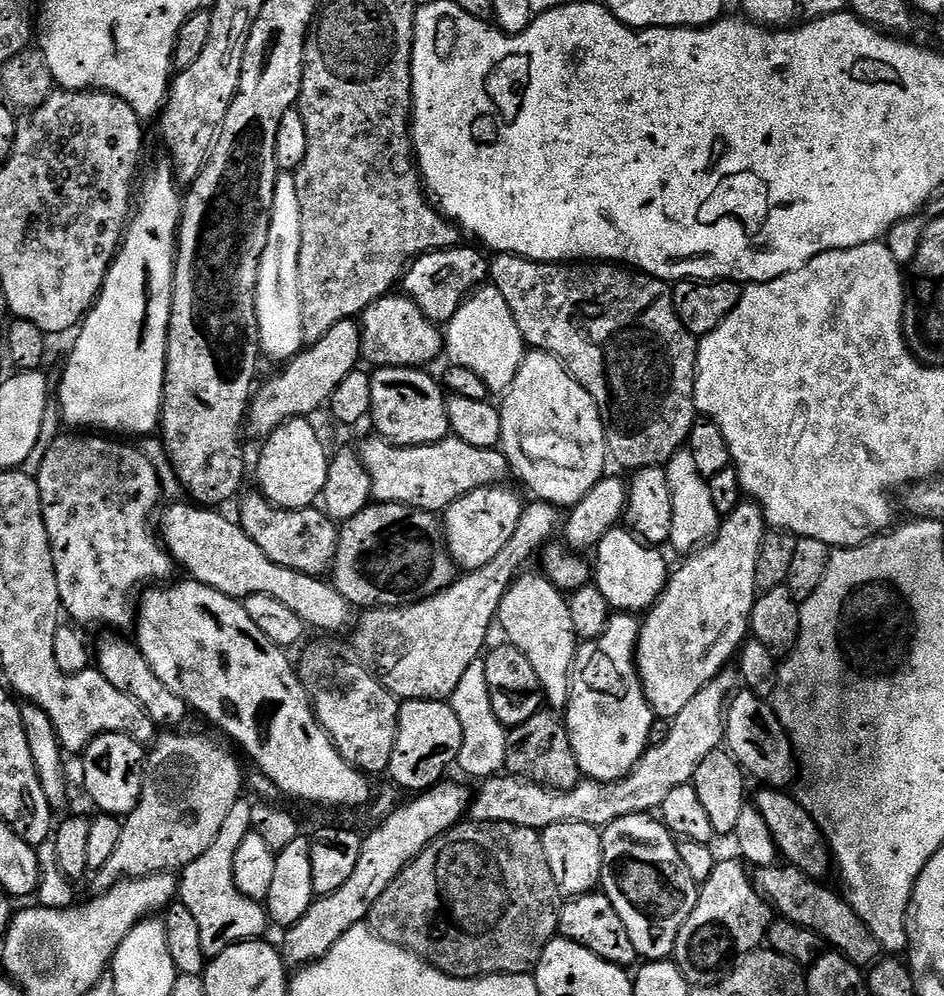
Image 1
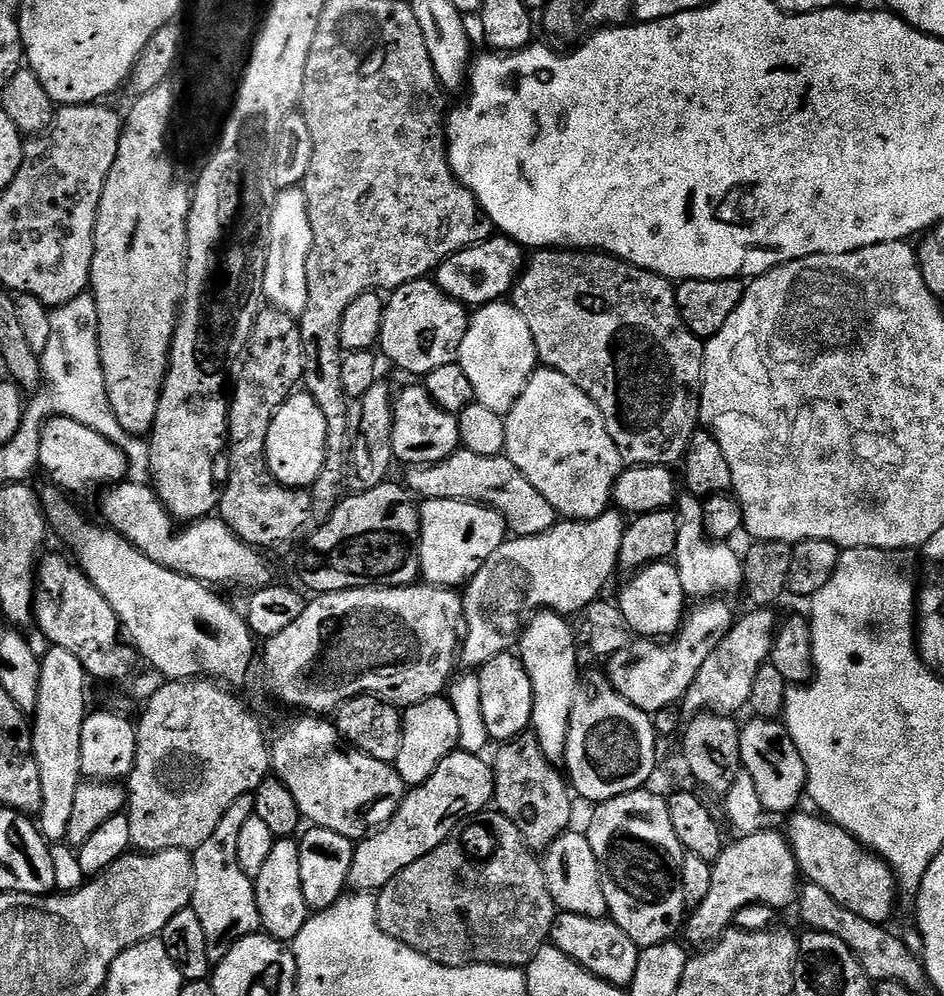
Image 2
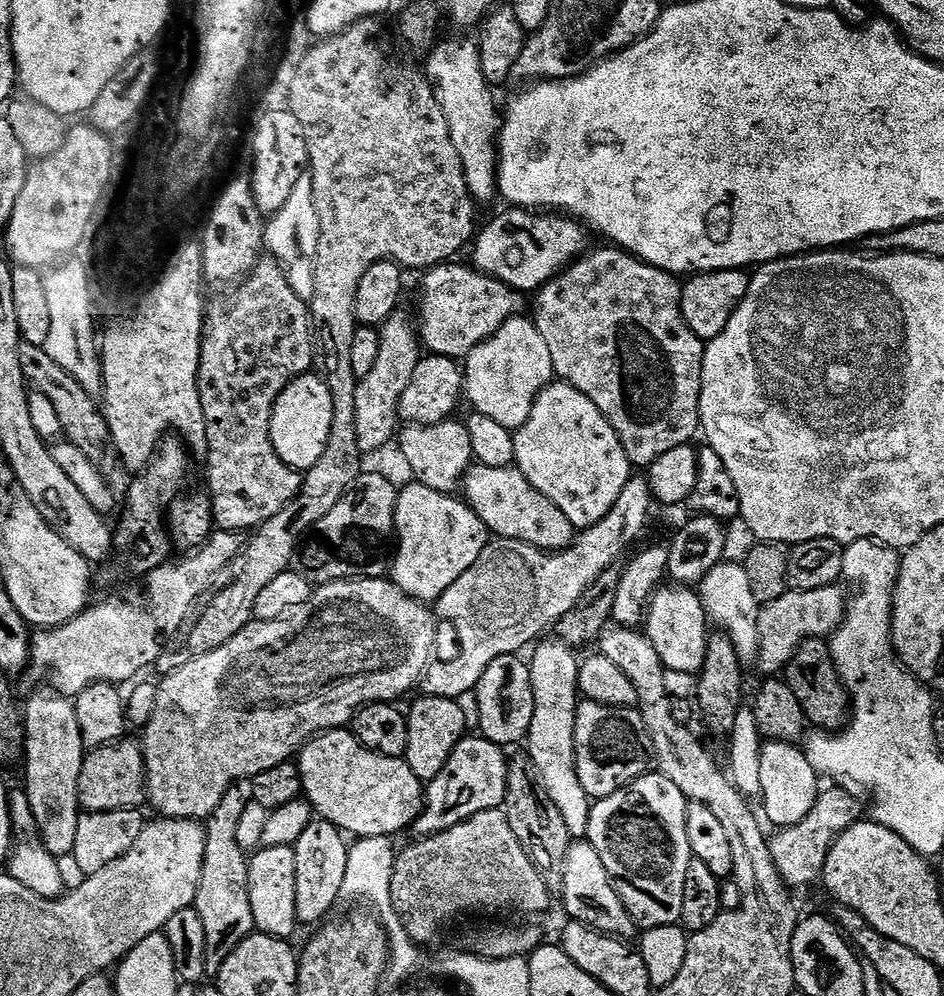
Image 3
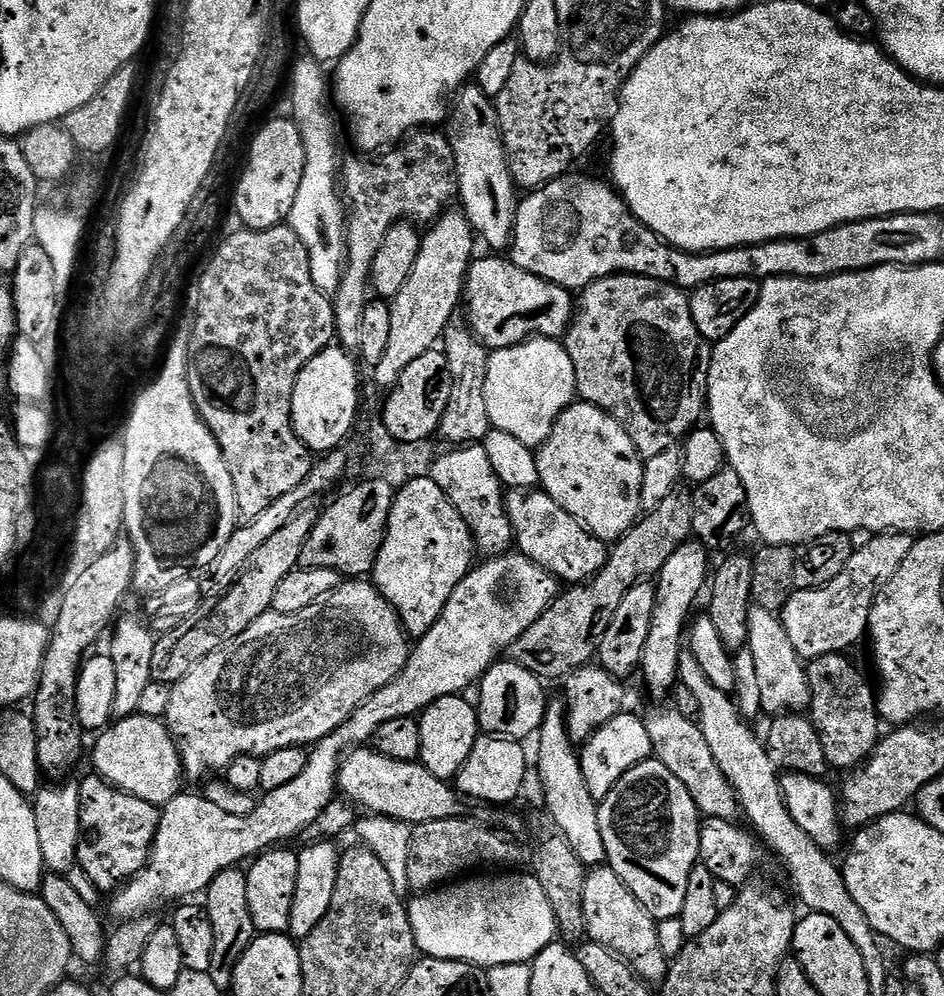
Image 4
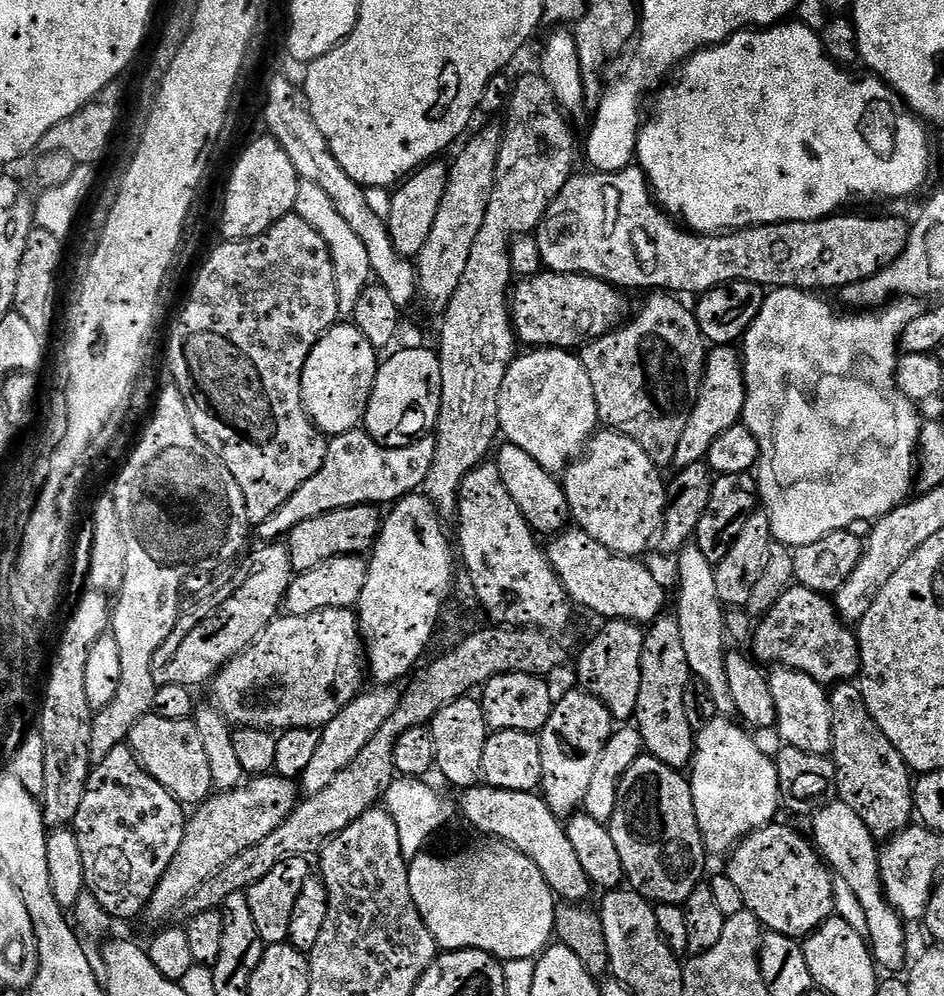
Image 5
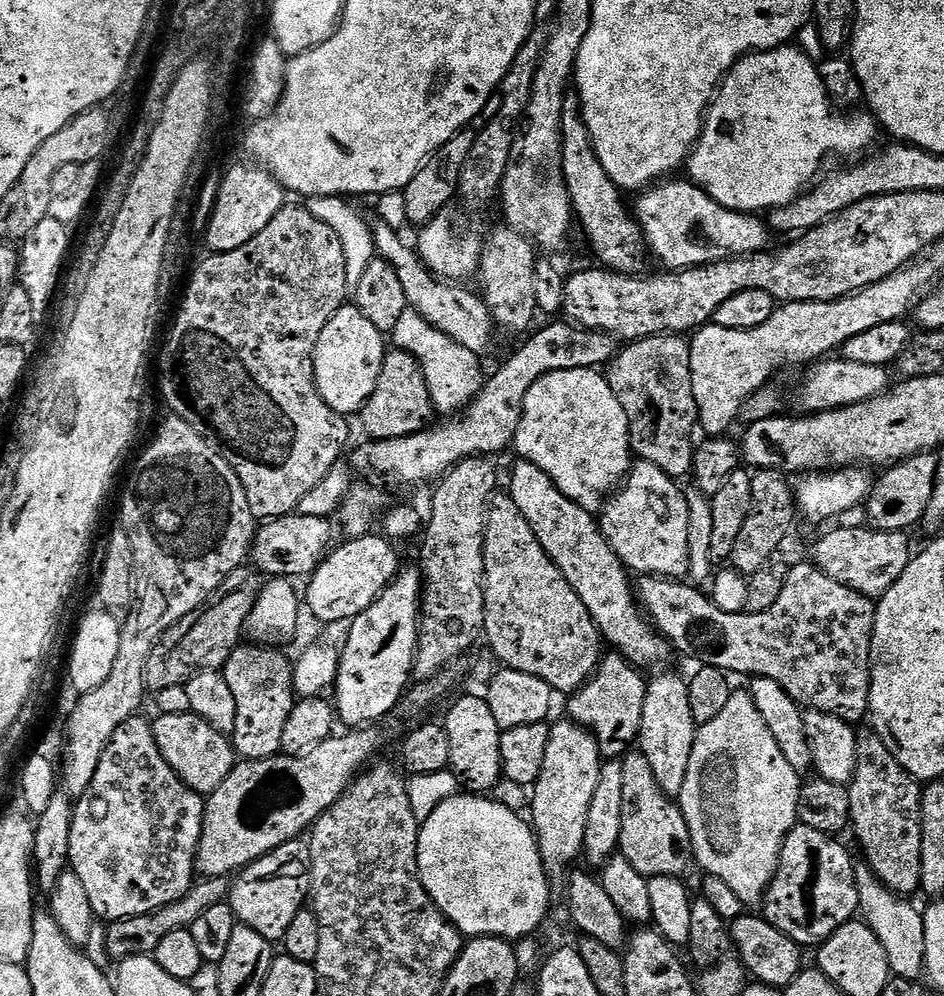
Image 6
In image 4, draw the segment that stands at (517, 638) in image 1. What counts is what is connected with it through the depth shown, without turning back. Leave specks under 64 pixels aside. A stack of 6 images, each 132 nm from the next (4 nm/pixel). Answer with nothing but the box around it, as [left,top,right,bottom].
[534,703,606,870]

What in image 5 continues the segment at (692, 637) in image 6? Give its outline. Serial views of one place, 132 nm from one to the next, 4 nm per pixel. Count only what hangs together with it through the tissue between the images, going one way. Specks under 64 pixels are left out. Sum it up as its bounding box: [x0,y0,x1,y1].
[546,526,860,686]

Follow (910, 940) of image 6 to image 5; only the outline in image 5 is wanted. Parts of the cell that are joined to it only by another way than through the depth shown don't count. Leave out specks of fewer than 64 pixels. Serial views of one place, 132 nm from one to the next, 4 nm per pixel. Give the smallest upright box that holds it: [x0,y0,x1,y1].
[811,799,908,974]

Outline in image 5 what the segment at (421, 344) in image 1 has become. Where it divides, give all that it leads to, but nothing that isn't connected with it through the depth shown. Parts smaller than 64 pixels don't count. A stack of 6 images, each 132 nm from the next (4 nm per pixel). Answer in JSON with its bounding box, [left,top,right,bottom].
[510,270,629,350]

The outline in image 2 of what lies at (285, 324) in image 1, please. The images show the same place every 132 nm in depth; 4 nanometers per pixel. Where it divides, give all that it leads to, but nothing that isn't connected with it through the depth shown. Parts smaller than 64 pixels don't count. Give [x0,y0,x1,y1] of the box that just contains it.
[264,187,312,317]

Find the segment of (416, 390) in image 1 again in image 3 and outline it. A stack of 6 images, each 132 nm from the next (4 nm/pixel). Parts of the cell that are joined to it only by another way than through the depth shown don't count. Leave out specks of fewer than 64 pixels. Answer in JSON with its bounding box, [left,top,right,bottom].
[398,418,474,493]

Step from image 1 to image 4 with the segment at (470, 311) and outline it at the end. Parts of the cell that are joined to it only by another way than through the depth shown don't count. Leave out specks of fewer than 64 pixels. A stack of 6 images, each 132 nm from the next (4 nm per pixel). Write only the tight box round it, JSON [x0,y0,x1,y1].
[486,336,577,449]

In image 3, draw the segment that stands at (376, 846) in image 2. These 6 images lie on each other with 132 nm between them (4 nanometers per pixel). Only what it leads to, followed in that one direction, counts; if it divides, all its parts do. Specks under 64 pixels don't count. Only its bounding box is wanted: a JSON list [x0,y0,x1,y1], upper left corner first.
[410,734,509,838]

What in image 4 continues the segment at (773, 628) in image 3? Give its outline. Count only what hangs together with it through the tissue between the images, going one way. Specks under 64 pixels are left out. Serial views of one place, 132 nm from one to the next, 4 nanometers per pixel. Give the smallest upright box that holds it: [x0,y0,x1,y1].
[782,533,914,662]

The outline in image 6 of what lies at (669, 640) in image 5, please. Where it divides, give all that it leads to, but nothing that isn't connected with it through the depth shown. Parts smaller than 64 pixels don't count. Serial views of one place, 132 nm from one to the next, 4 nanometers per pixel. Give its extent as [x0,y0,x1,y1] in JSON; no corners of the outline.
[638,672,697,797]

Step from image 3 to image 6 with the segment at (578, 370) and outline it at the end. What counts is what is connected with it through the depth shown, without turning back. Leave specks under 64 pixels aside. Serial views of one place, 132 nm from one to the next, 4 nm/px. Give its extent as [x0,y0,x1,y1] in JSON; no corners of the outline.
[606,335,698,478]

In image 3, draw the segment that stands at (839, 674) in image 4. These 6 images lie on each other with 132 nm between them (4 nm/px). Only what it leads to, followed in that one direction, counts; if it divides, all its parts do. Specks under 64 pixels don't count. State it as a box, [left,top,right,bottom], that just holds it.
[782,638,850,730]

